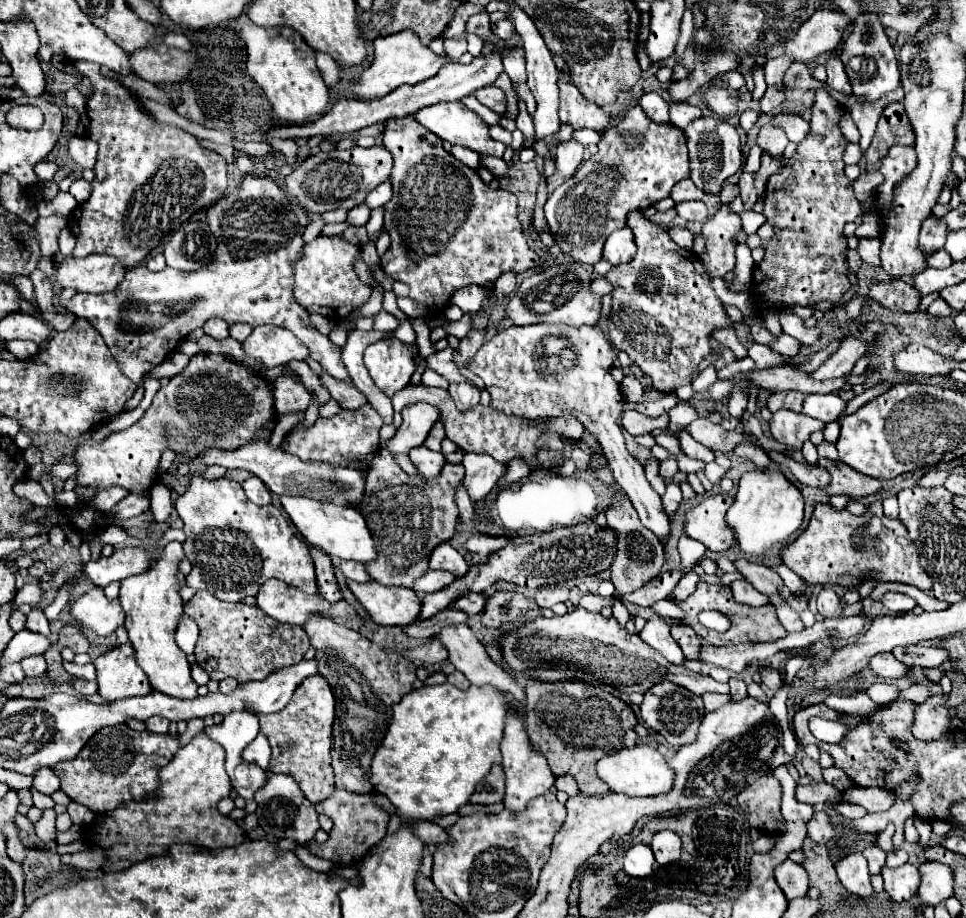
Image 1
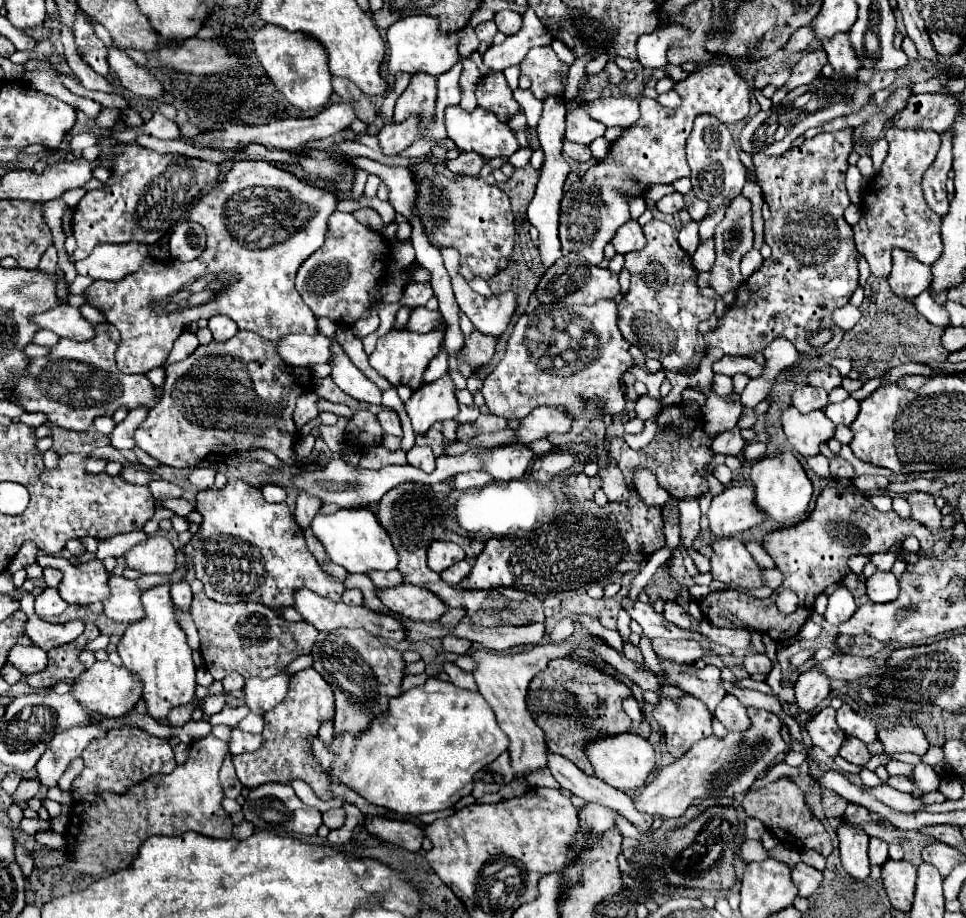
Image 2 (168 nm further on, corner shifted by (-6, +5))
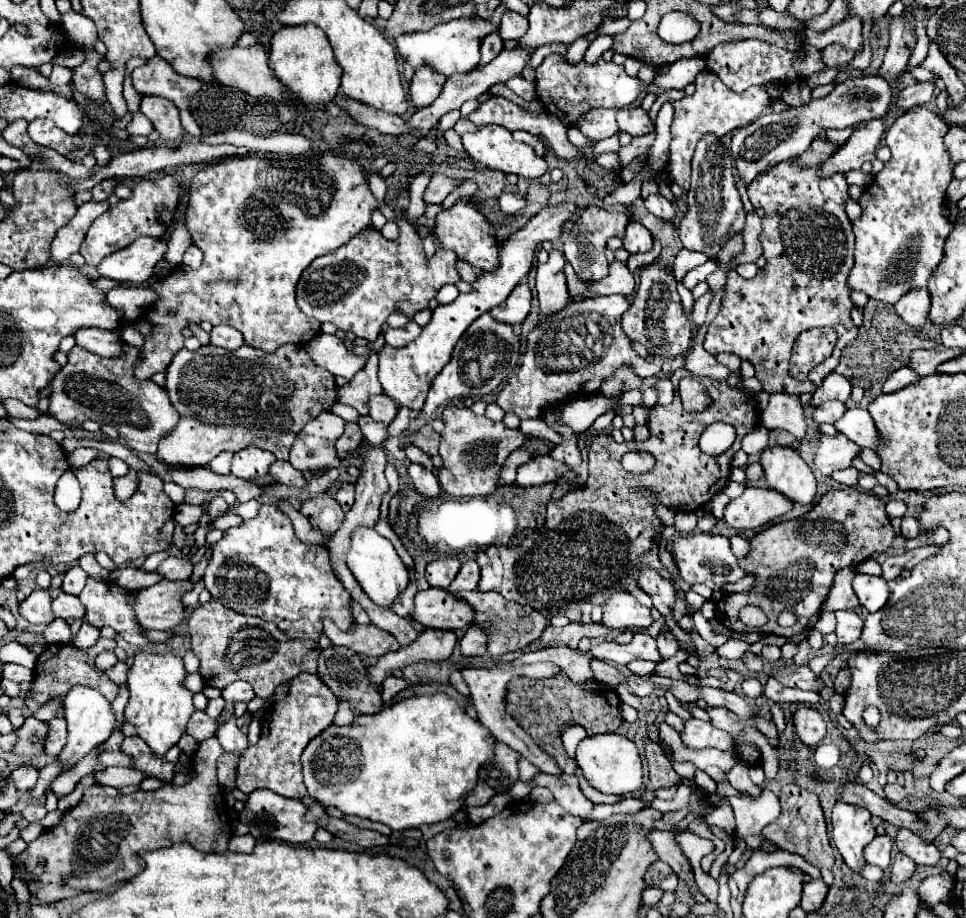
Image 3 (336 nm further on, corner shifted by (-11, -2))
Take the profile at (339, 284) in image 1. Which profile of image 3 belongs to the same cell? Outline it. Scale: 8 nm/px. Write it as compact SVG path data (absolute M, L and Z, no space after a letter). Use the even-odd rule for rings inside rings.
M402 219L398 229L398 239L388 241L374 227L366 227L334 253L314 259L302 271L296 285L300 311L320 323L330 321L342 331L352 331L356 337L374 341L390 313L400 311L412 319L414 313L428 307L428 301L442 285L460 281L454 267L458 257L452 249L440 247L426 259L416 227Z

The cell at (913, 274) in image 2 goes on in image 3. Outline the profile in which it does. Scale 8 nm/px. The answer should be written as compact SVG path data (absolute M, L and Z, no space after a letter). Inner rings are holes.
M914 289L906 293L898 303L896 303L896 313L912 327L922 327L928 319L930 311L930 293L928 289Z

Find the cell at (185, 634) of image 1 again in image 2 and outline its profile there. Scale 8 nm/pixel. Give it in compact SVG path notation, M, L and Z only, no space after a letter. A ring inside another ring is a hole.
M179 582L171 586L171 596L175 606L183 612L183 614L191 614L191 588L187 582Z

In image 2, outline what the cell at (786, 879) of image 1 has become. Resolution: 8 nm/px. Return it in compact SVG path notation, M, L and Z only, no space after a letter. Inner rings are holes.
M799 862L799 864L795 864L795 866L791 868L791 880L793 880L793 884L795 884L797 890L799 890L799 896L809 898L809 896L819 888L823 876L821 876L821 872L815 870L813 866L809 866L809 864L805 864L805 862Z

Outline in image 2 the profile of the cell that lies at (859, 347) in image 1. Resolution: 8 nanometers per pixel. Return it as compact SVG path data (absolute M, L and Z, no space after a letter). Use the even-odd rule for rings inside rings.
M831 366L821 368L821 370L813 370L813 372L807 374L807 384L821 386L827 392L831 392L833 388L841 386L841 374L839 374L837 368L831 368Z

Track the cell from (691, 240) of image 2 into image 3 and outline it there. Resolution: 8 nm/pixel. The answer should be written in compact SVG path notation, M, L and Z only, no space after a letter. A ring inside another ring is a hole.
M708 135L696 145L692 159L692 185L688 189L686 203L688 211L678 227L684 249L700 251L710 259L716 259L718 249L722 249L722 241L730 237L730 233L740 233L744 229L746 215L734 183L734 161L716 135Z

